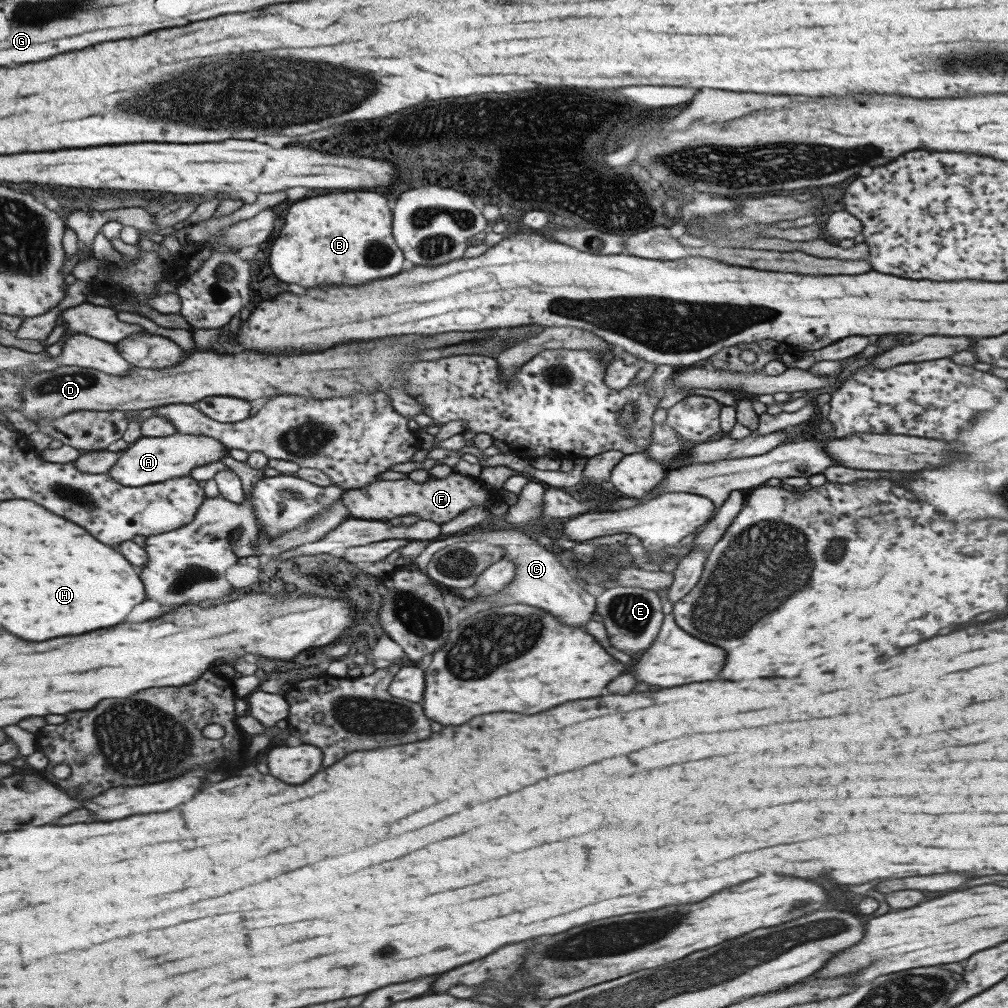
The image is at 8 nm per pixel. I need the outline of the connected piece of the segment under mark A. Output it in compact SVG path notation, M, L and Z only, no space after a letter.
M174 433L172 436L162 436L162 437L140 437L135 443L128 446L126 450L122 452L119 456L119 460L108 469L107 474L110 474L110 478L114 482L120 482L122 486L132 486L140 487L147 484L156 484L164 482L168 479L188 476L191 474L193 468L200 467L202 465L207 465L209 463L220 462L222 458L225 458L228 454L228 448L210 438L210 436L196 436L196 434L182 434Z

